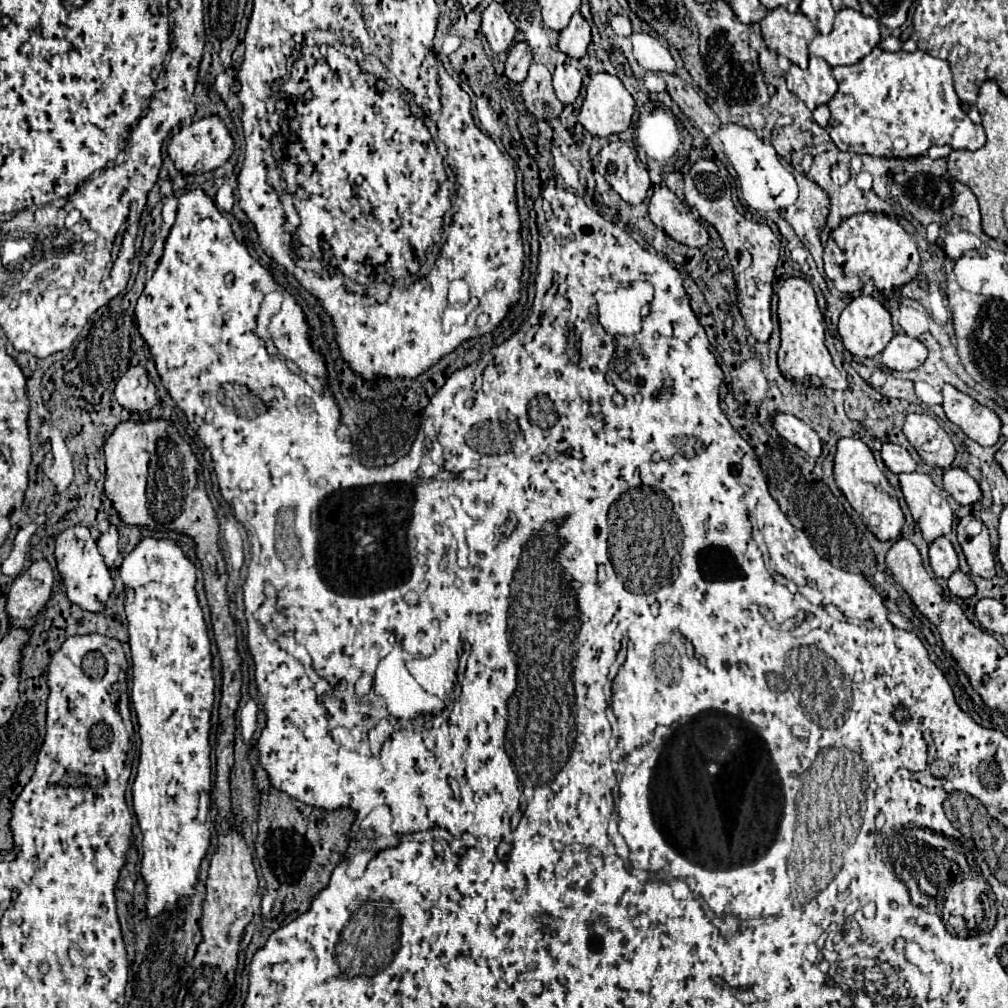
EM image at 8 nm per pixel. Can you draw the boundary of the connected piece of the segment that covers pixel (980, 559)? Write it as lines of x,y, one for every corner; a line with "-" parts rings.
968,515
960,519
956,531
958,531
958,543
962,547
962,553
970,565
970,573
988,577
988,579
994,577
996,561
994,561
986,525
980,519

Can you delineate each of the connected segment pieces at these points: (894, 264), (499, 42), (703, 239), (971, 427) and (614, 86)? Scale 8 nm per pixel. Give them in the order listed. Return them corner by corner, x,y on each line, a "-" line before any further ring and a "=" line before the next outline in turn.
858,213
844,219
824,245
824,271
840,293
856,297
868,283
876,291
888,291
910,283
920,267
916,241
902,229
898,221
882,213
=
490,3
482,13
482,33
494,53
506,51
512,45
516,27
500,3
=
666,185
654,189
648,211
652,223
682,245
704,247
710,239
700,221
688,213
688,205
684,205
=
944,385
942,395
944,395
942,407
946,417
954,425
958,425
970,439
974,439
982,447
990,447
998,443
1002,435
1000,433
1002,423
992,409
988,409
986,405
980,405
970,395
958,391
952,385
=
598,73
592,77
592,81
586,87
586,97
580,107
578,121
588,133
598,135
598,137
608,137
612,133
622,133
624,129
630,127
630,119
634,115
634,109
636,109
634,99
624,89
620,79
614,75
608,75
608,73

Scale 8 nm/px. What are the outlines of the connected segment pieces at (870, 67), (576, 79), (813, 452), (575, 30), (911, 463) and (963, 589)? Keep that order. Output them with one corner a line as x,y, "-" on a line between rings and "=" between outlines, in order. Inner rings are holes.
874,47
870,55
862,61
846,67
834,67
834,77
838,81
838,91
828,103
832,119
826,127
834,145
840,151
874,155
874,157
896,157
896,159
916,159
924,155
932,145
950,145
952,149
976,151
986,145
984,127
976,125
968,113
962,109
962,103
952,85
952,71
944,59
932,57
924,51
898,51
890,53
880,47
-
896,139
904,139
906,147
894,147
=
562,63
554,69
552,73
552,83
554,83
554,91
558,95
558,99
568,105
572,103
578,93
580,93
580,85
582,85
582,77
578,73
578,69
570,63
=
776,413
774,419
774,429
792,445
800,447
806,455
810,457
820,457
822,453
822,441
820,437
814,433
814,429
810,429
804,421
800,421
794,415
786,415
786,413
=
576,11
568,23
560,31
558,47
562,53
566,53
572,59
580,59
586,55
586,47
590,43
590,23
582,17
580,11
=
886,443
886,445
882,447
882,459
884,459
886,467
888,467
892,473
896,473
896,475
916,471
916,461
914,461
914,459
910,457
910,453
908,453
904,447
900,447
900,445
=
962,571
952,573
952,577
948,579
948,589
950,589
952,595
962,597
962,599
970,599
970,597
976,595
974,581
966,573
962,573

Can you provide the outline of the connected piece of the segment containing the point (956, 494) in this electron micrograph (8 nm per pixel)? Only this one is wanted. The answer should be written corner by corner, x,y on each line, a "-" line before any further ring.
946,469
944,473
944,489
960,503
960,505
974,505
982,499
982,491
978,481
974,481
964,469

